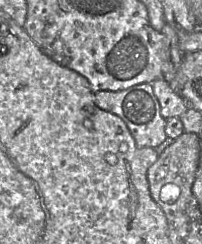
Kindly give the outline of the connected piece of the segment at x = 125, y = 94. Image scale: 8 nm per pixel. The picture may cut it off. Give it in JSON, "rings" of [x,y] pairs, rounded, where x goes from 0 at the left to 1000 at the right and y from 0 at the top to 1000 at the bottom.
{"rings":[[[698,340],[589,373],[500,369],[470,381],[470,402],[500,447],[589,475],[624,504],[688,602],[772,607],[822,574],[822,488],[797,471],[748,340]]]}

